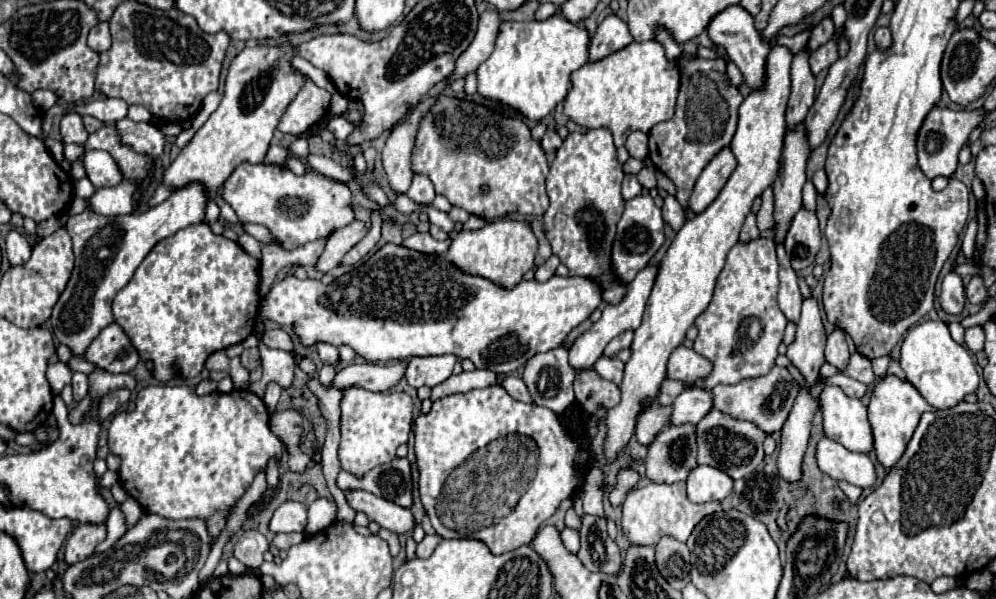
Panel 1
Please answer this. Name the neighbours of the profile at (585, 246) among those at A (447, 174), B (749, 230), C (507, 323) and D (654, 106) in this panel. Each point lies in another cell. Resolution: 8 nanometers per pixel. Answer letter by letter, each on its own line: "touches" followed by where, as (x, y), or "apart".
A: touches (546, 191)
B: apart
C: touches (591, 280)
D: touches (607, 130)

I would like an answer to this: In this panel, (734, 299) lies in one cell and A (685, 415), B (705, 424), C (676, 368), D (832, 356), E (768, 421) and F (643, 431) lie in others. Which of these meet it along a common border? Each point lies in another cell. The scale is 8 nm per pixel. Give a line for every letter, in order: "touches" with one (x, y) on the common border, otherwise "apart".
A: touches (688, 388)
B: apart
C: touches (698, 378)
D: apart
E: touches (742, 380)
F: touches (661, 404)

